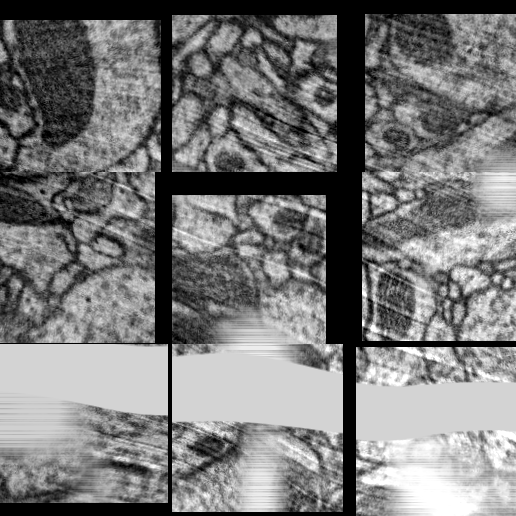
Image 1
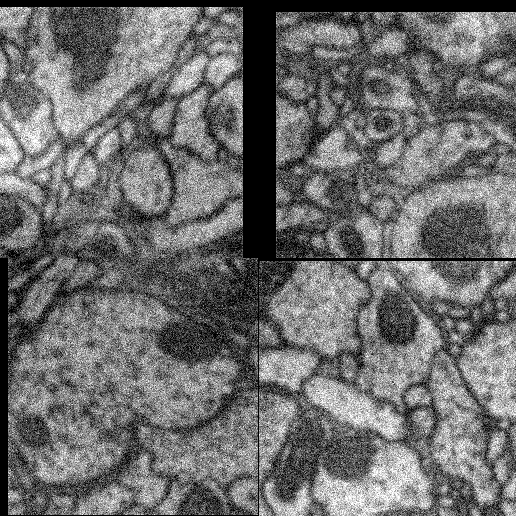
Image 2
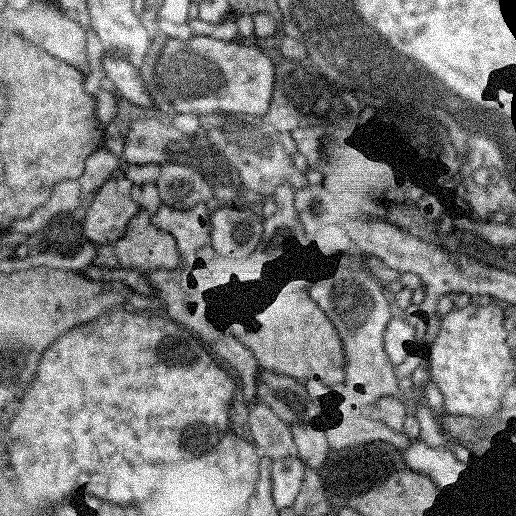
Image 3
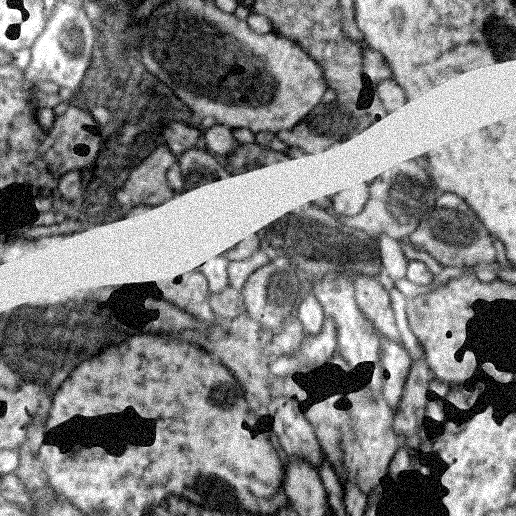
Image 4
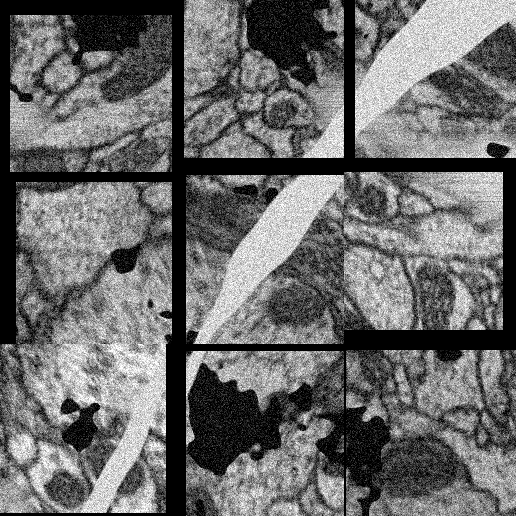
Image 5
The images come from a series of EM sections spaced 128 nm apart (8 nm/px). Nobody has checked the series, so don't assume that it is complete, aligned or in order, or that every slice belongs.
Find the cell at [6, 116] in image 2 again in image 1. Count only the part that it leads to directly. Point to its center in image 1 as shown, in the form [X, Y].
[12, 111]

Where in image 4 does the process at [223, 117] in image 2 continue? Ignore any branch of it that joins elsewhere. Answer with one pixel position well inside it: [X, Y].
[205, 176]

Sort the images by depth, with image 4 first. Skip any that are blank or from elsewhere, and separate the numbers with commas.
4, 3, 5, 1, 2

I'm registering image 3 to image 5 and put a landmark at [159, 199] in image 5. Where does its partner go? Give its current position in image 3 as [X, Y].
[87, 286]

